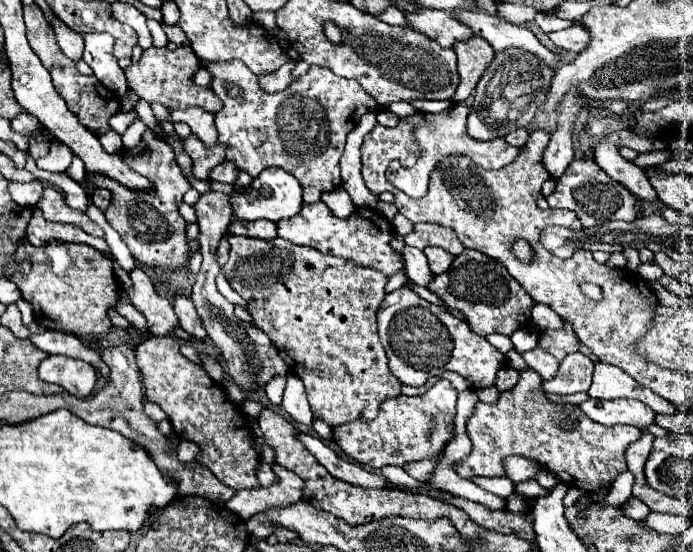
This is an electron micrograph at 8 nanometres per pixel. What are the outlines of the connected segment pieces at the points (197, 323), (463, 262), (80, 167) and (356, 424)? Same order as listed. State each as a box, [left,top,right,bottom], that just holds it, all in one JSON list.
[[173,295,207,339],[429,249,533,337],[66,154,85,187],[335,379,457,469]]

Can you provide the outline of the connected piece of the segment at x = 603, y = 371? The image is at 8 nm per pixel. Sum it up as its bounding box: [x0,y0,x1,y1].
[587,361,675,413]

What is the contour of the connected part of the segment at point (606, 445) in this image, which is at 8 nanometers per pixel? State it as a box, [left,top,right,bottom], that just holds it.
[455,369,641,495]

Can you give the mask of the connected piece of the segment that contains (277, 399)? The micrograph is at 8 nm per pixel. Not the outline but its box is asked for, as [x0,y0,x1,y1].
[265,377,285,405]

